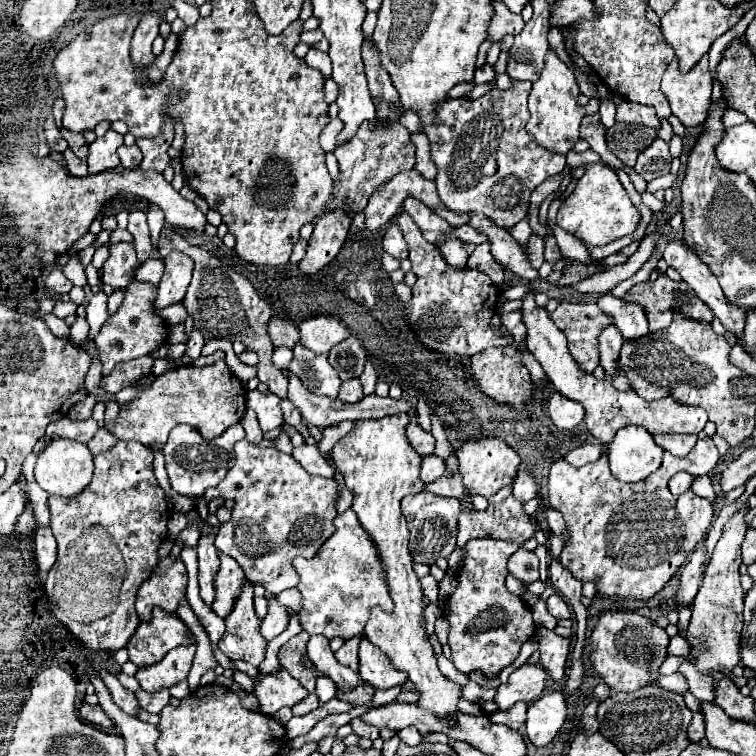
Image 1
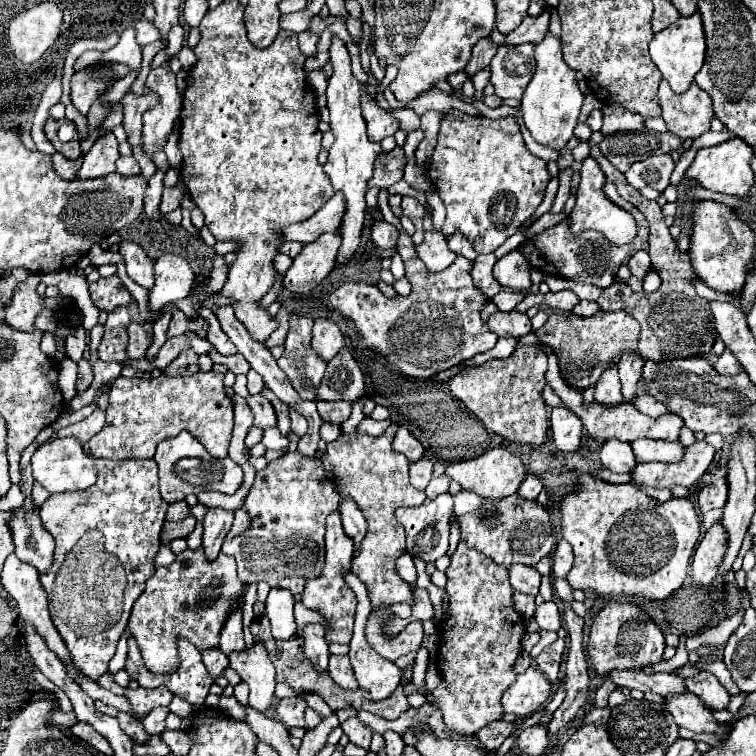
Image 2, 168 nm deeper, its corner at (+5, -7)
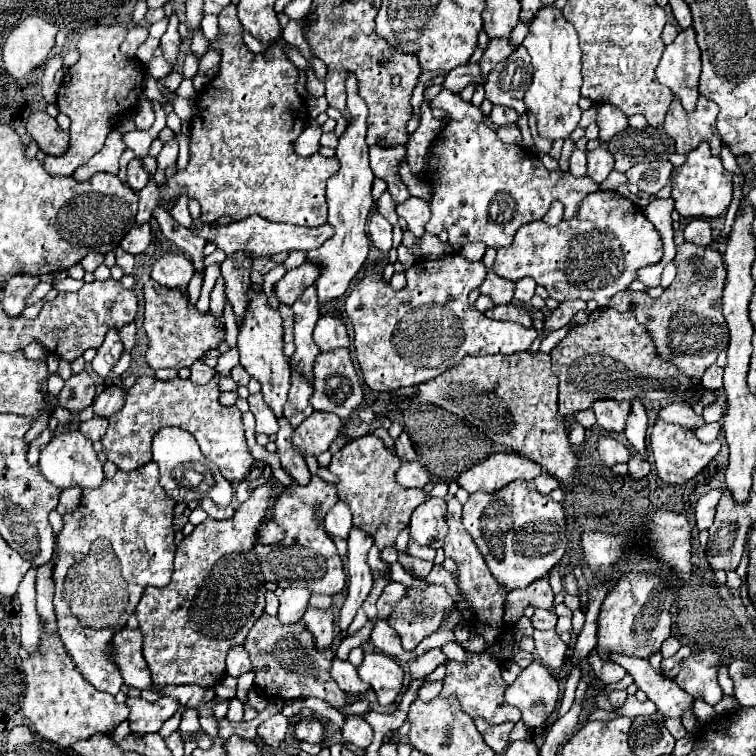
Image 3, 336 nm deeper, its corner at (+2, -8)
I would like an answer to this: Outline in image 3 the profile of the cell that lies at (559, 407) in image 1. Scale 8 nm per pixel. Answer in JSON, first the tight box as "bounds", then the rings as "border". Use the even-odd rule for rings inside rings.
{"bounds":[569,422,585,446],"border":[[[569,422],[569,442],[579,446],[583,444],[583,440],[585,440],[585,428],[577,422]]]}

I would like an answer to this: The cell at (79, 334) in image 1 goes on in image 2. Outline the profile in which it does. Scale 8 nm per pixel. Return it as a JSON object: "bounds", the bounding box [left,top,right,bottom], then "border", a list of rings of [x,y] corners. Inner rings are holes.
{"bounds":[76,359,92,389],"border":[[[86,359],[78,363],[78,379],[76,379],[76,389],[88,389],[92,385],[92,367]]]}

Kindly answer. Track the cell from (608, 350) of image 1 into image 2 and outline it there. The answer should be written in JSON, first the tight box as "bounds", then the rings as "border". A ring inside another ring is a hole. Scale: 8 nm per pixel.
{"bounds":[594,365,622,407],"border":[[[608,365],[602,373],[602,379],[598,381],[596,389],[594,389],[594,401],[604,405],[604,407],[614,407],[622,403],[622,395],[620,395],[620,379],[618,379],[618,371],[616,367]]]}

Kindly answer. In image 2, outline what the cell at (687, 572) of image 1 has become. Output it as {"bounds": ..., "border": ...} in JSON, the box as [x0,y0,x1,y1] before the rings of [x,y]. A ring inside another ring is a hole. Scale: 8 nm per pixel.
{"bounds":[692,521,728,585],"border":[[[716,521],[716,525],[712,525],[698,543],[692,561],[692,579],[700,585],[710,585],[718,575],[718,567],[724,559],[726,549],[728,549],[728,535],[722,523]]]}

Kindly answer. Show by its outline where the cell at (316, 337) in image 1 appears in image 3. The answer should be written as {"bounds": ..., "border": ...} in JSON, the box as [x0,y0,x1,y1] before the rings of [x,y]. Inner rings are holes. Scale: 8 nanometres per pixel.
{"bounds":[313,314,349,352],"border":[[[323,314],[315,326],[313,332],[315,344],[321,348],[321,352],[331,352],[335,348],[347,348],[349,346],[349,334],[347,328],[339,318],[333,318],[329,314]]]}

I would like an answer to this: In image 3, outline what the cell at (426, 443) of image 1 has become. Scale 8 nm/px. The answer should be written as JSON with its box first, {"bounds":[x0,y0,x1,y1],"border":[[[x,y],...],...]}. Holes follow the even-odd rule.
{"bounds":[395,432,417,460],"border":[[[401,432],[399,438],[395,440],[395,454],[401,458],[401,460],[417,460],[417,454],[415,454],[415,448],[413,448],[413,442],[409,440],[407,432]]]}

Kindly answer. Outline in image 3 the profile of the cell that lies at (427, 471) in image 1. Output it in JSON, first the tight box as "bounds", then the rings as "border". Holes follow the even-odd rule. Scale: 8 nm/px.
{"bounds":[397,462,431,488],"border":[[[403,462],[397,470],[397,482],[403,484],[403,488],[423,488],[431,482],[431,474],[419,462]]]}

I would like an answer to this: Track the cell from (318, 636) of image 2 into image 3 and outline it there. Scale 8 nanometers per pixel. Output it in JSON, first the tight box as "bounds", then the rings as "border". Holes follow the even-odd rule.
{"bounds":[303,610,333,650],"border":[[[307,610],[303,614],[303,622],[305,622],[307,630],[313,634],[315,646],[319,650],[331,648],[331,642],[333,642],[333,614],[331,614],[331,610],[327,610],[327,612]]]}

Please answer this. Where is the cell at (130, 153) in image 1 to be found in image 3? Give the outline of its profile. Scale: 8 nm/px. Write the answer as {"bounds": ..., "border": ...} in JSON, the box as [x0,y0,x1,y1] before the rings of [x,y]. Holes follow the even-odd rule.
{"bounds":[127,158,149,190],"border":[[[135,158],[135,160],[131,160],[129,164],[127,164],[127,184],[133,188],[133,190],[141,190],[145,184],[147,184],[147,180],[149,180],[149,174],[143,170],[143,166],[141,166],[141,162]]]}

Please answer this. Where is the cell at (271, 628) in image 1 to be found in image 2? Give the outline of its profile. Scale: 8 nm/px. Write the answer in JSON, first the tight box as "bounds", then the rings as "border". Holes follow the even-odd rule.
{"bounds":[264,587,296,639],"border":[[[272,587],[264,605],[266,605],[266,615],[272,623],[272,635],[276,639],[288,639],[292,633],[296,633],[294,595],[288,589]]]}

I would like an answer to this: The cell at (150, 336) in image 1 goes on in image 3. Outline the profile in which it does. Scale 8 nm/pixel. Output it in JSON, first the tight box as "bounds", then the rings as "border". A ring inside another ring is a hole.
{"bounds":[91,328,123,378],"border":[[[111,328],[111,332],[107,332],[105,336],[105,342],[97,348],[97,356],[93,358],[91,366],[101,378],[105,378],[111,372],[111,368],[119,362],[121,354],[123,354],[123,344],[121,344],[119,330]]]}

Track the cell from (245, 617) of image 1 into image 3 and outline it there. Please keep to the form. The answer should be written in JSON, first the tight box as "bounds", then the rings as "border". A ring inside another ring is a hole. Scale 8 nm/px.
{"bounds":[257,712,289,748],"border":[[[277,712],[275,716],[271,716],[269,720],[265,720],[259,728],[257,734],[259,738],[263,738],[263,742],[271,748],[279,748],[279,744],[283,742],[285,734],[287,734],[287,726],[289,726],[289,718],[283,716],[281,712]]]}

